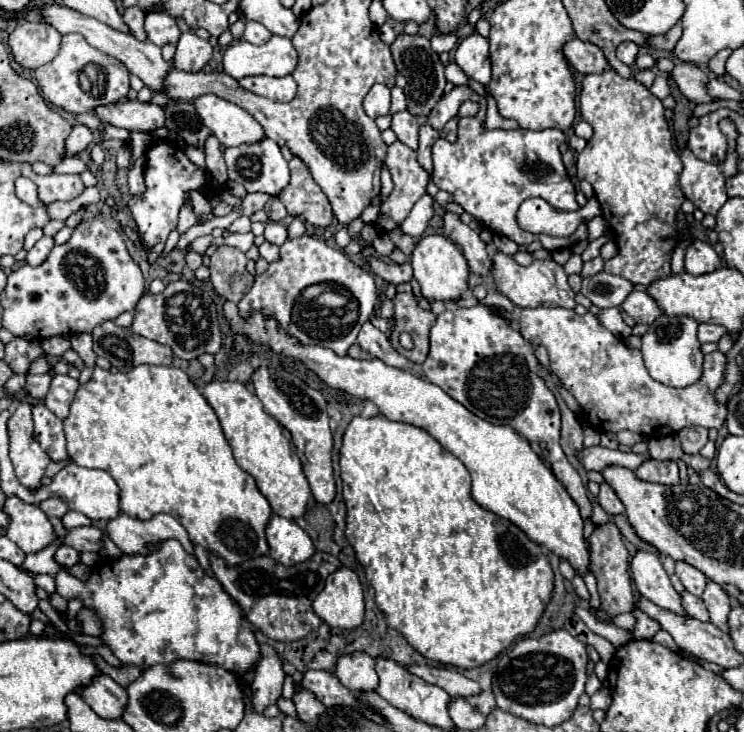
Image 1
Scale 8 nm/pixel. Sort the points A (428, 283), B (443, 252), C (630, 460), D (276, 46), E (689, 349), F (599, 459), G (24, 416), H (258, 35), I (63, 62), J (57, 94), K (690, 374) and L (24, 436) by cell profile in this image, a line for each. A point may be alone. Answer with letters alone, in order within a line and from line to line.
A B
C F
D
E K
G L
H
I J

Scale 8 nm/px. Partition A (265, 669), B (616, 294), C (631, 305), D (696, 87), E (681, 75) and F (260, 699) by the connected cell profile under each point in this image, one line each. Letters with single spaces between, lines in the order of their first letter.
A F
B
C
D E

